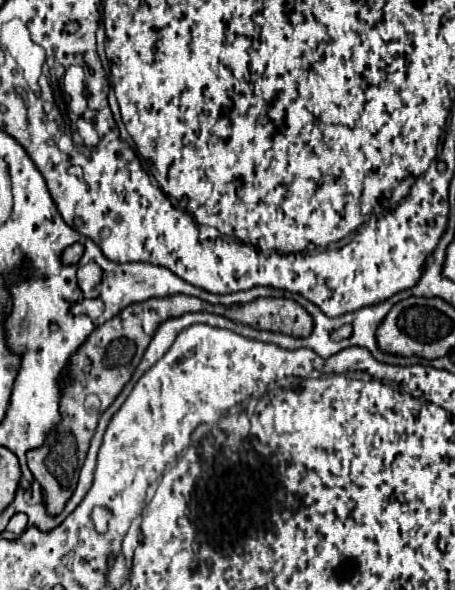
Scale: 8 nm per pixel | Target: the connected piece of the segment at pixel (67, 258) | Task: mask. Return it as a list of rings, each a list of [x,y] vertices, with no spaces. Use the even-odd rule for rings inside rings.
[[[77,242],[77,244],[73,244],[73,246],[69,246],[69,248],[65,248],[63,252],[61,252],[61,262],[65,264],[65,266],[73,266],[73,264],[77,264],[79,262],[79,258],[83,256],[83,246]]]

